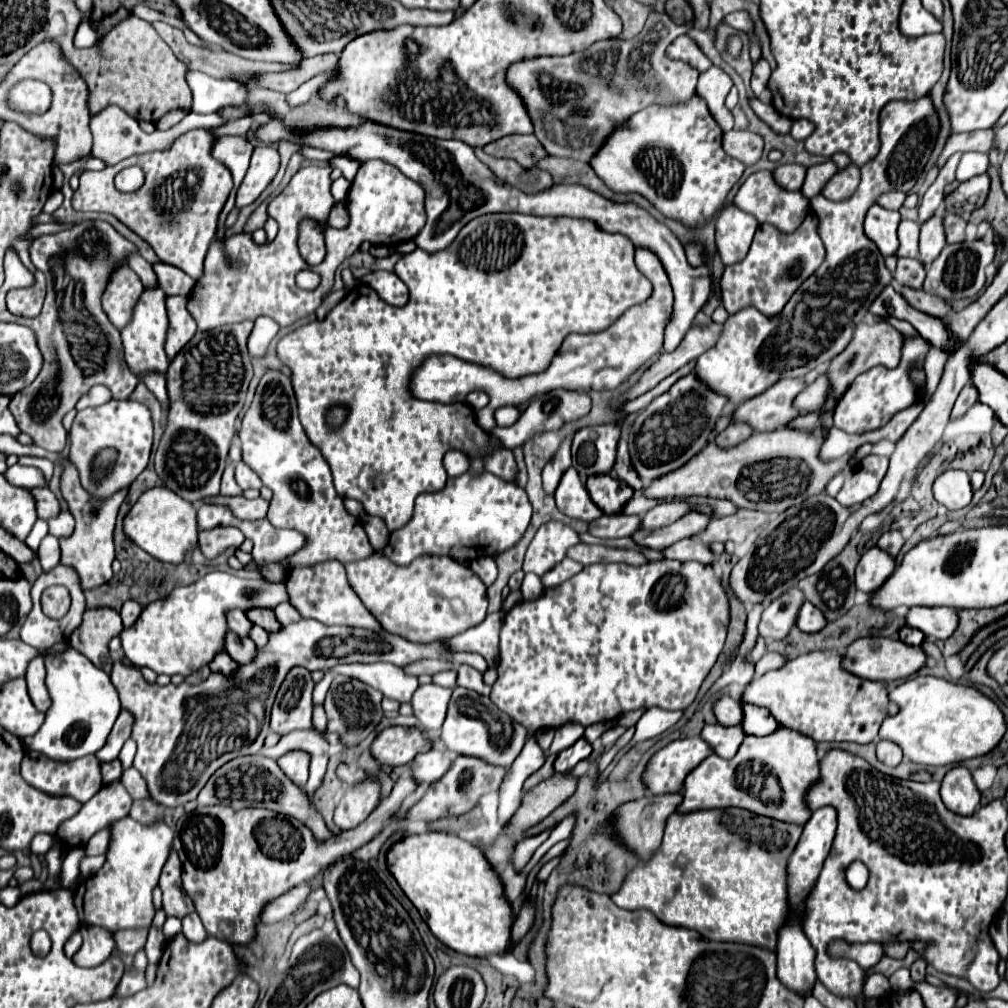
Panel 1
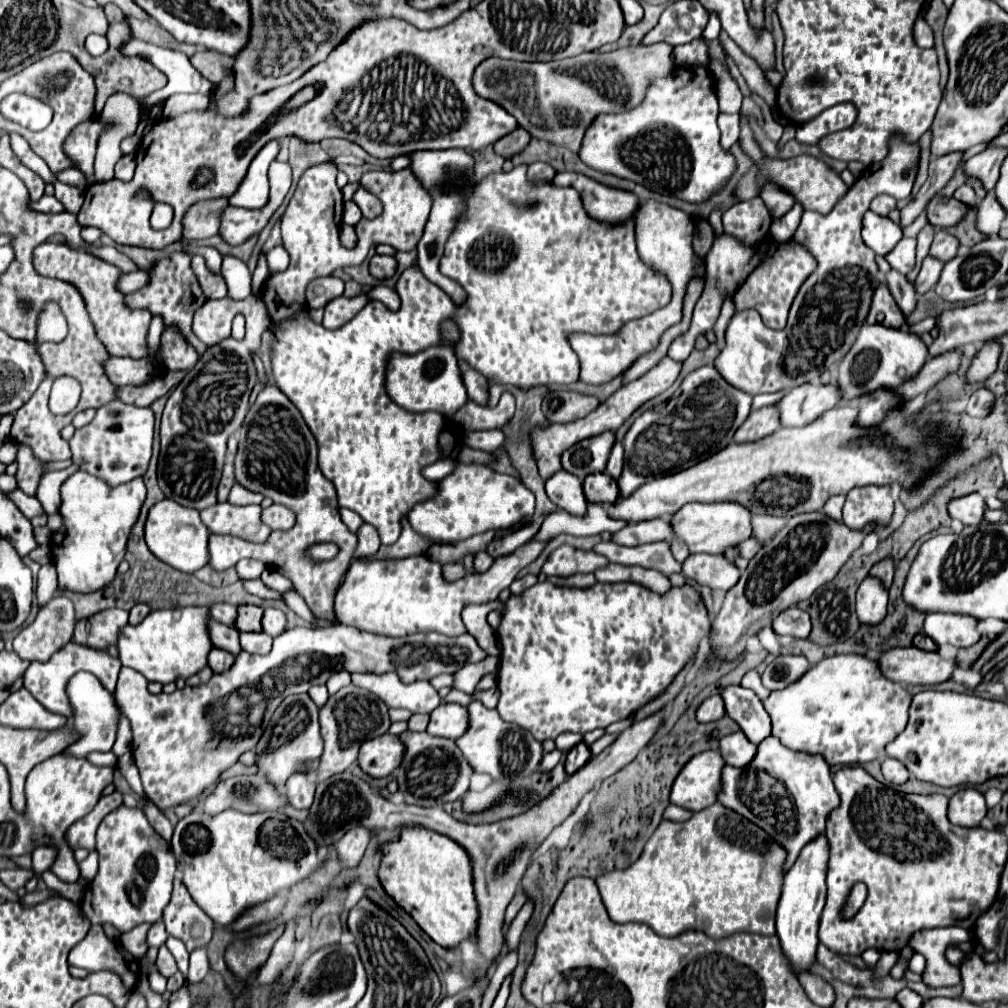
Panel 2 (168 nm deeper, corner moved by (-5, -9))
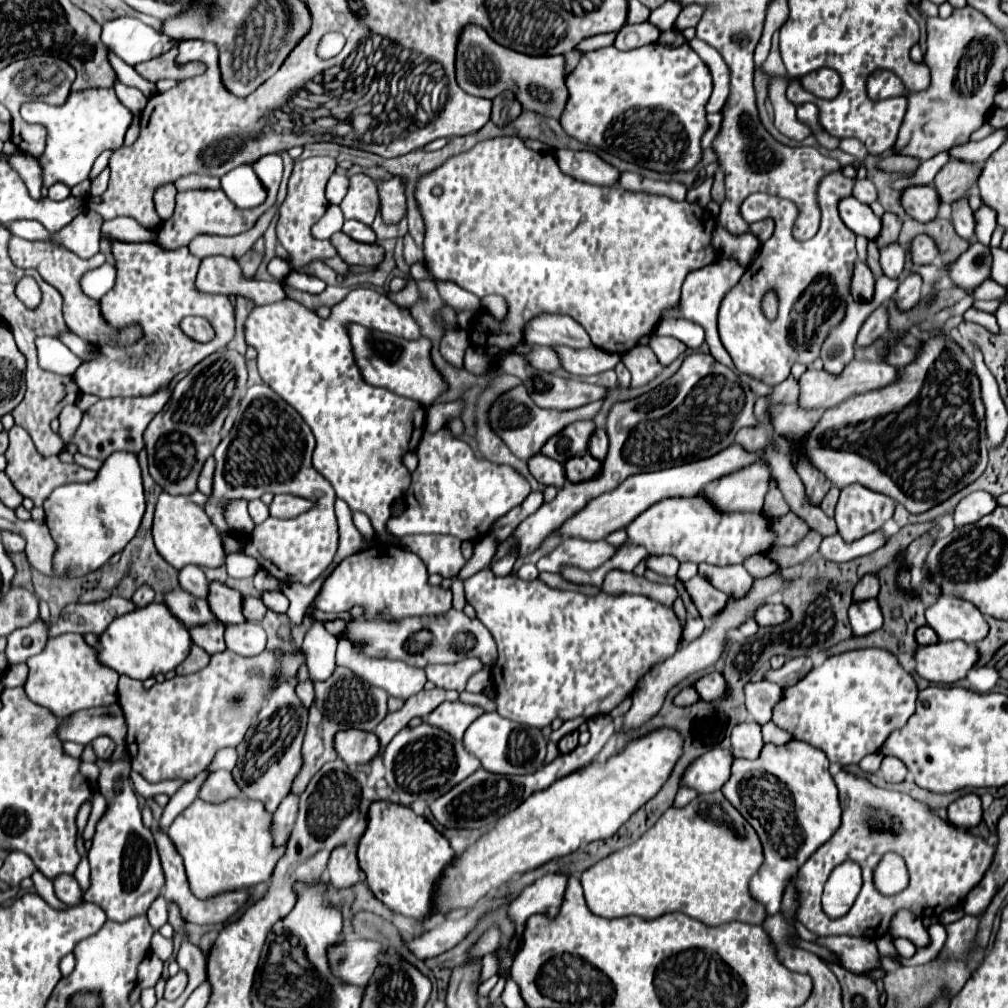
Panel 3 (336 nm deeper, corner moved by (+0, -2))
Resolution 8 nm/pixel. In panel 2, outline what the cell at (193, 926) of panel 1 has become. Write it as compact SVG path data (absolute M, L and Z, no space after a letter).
M196 950L190 954L190 970L188 970L188 982L198 984L208 974L208 956L206 950Z

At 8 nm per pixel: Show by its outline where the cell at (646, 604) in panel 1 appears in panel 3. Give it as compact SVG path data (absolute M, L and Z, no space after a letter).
M481 569L465 579L465 597L499 647L499 657L493 667L497 713L515 723L527 723L539 729L549 727L553 719L591 719L611 713L611 709L633 695L639 677L669 659L681 641L683 627L673 607L647 599L645 595L611 595L605 591L583 595L579 591L553 589L541 579L523 581L513 573L497 577L491 569Z

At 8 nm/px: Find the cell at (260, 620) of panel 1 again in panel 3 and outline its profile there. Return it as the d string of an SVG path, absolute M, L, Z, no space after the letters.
M211 583L209 585L207 603L223 625L245 623L247 621L243 617L243 595L235 589L229 589L223 583Z

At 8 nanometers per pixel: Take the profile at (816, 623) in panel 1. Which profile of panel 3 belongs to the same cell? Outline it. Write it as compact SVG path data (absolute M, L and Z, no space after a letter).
M765 603L763 607L759 607L759 611L755 611L755 621L761 627L785 623L789 617L791 613L787 611L787 607L783 607L783 603Z

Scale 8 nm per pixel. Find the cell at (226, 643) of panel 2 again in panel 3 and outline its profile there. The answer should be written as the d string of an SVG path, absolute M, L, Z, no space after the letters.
M175 589L175 591L167 593L165 603L173 611L173 615L177 615L181 619L181 623L189 629L203 625L203 623L217 621L215 615L211 615L211 609L207 607L205 599L197 599L183 589Z

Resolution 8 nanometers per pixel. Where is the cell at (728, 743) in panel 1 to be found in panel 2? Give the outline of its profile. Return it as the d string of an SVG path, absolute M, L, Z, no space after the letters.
M734 732L720 742L720 752L726 764L748 766L756 756L756 744L752 744L744 732Z

